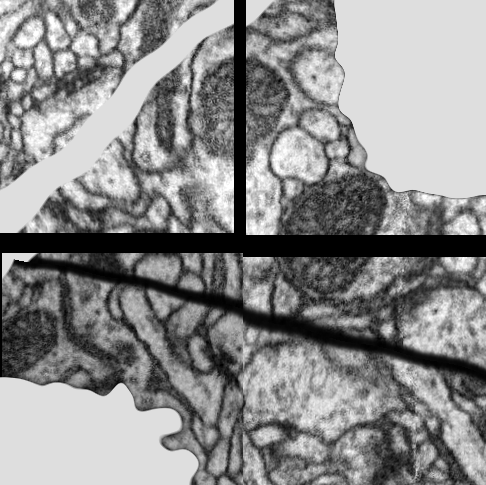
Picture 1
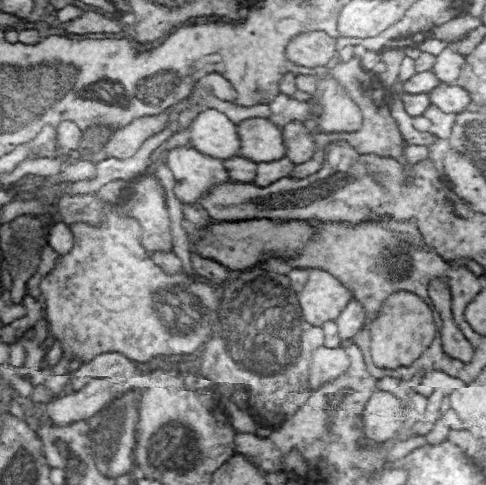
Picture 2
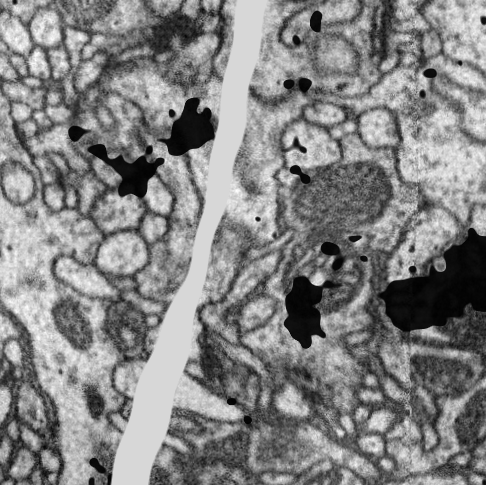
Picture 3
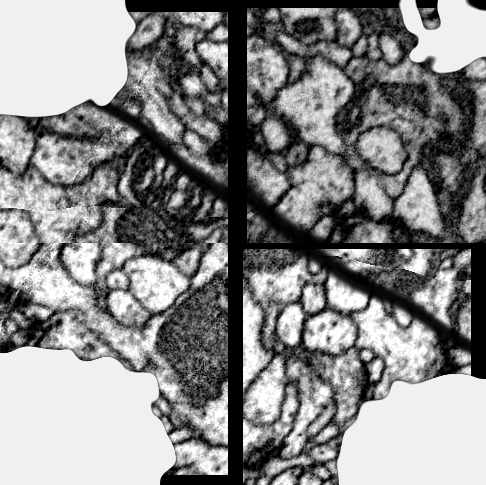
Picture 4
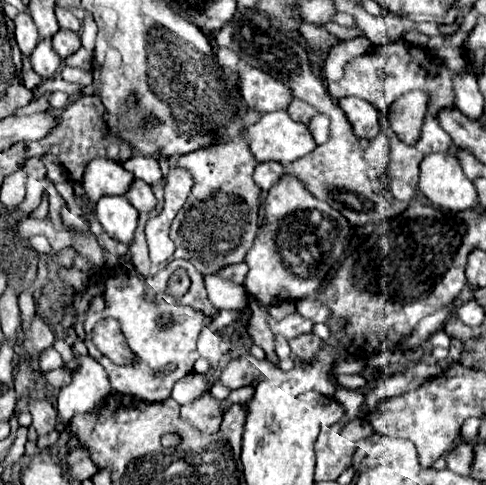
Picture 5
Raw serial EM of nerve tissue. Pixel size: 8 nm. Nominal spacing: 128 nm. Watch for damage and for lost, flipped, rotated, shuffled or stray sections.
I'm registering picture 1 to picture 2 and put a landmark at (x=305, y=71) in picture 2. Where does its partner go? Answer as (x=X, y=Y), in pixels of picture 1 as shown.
(x=66, y=200)

